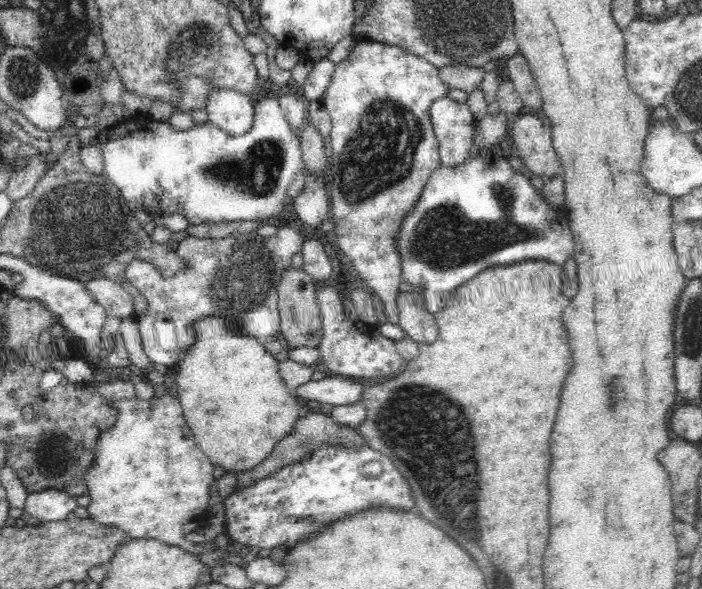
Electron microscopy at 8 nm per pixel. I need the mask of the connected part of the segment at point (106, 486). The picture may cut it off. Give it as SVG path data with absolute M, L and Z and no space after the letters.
M165 392L161 397L152 397L148 400L136 399L136 397L133 397L130 400L112 400L112 402L106 400L106 402L116 408L117 418L113 425L101 430L100 436L96 438L98 454L96 454L96 458L92 458L94 462L91 462L84 470L87 494L89 494L91 498L89 505L86 507L90 519L103 524L104 526L114 526L123 529L123 531L127 533L129 539L154 539L164 544L176 545L195 555L201 555L204 551L215 551L217 545L215 544L214 539L206 541L204 544L196 544L185 538L186 534L189 533L184 530L188 522L196 524L196 530L198 530L198 526L203 526L200 522L206 522L205 520L202 520L202 516L206 514L206 508L208 508L208 490L210 490L210 482L212 482L214 477L212 475L213 463L208 456L197 447L196 439L194 439L194 435L192 434L192 429L186 424L179 397L177 395L174 397L172 392L171 395L169 392Z

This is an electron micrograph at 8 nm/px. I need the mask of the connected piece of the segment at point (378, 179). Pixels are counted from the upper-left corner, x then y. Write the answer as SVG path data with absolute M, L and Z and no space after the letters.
M360 40L348 58L335 64L332 80L321 96L332 123L329 215L335 224L333 238L338 238L338 248L354 265L360 286L380 296L381 306L384 306L390 324L399 324L396 296L402 284L403 260L397 241L404 222L415 211L420 193L432 171L442 166L430 108L435 100L447 96L448 89L440 78L438 69L426 59L408 52L400 45L388 46L388 43Z

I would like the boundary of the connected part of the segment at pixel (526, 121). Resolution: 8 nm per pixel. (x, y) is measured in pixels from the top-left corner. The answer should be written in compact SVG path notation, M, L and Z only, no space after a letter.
M532 114L519 115L513 124L512 136L522 162L532 175L548 180L562 173L552 144L552 129L542 119Z

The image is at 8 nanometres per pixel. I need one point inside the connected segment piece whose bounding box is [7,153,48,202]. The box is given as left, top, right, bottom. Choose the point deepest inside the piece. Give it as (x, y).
(21, 182)

